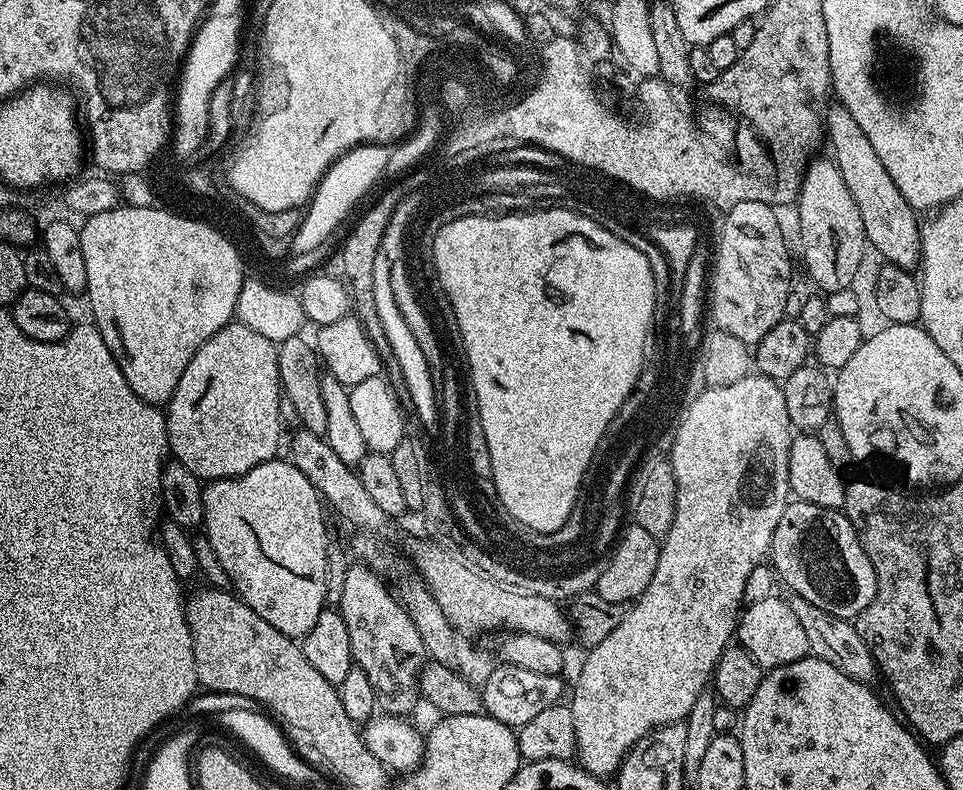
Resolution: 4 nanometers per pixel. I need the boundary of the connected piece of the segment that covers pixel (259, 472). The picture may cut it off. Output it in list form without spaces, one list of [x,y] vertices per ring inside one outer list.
[[[273,458],[262,462],[258,466],[254,466],[254,470],[250,470],[245,476],[231,476],[225,480],[213,480],[205,483],[202,532],[208,535],[208,544],[212,547],[212,552],[216,555],[221,570],[228,575],[229,582],[233,584],[231,587],[234,589],[235,595],[244,600],[246,606],[250,606],[250,610],[254,610],[254,614],[258,614],[258,618],[266,618],[266,622],[270,622],[270,626],[274,626],[274,630],[293,638],[302,638],[307,632],[314,630],[314,622],[318,622],[318,614],[322,614],[326,610],[326,574],[328,573],[328,549],[330,547],[328,526],[324,522],[326,505],[320,499],[320,494],[310,482],[310,478],[306,478],[306,474],[302,474],[302,470],[298,470],[298,466],[294,466],[291,459],[280,459]]]

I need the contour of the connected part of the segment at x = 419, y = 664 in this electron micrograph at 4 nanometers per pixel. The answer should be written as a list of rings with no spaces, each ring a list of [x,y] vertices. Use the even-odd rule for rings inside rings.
[[[353,563],[346,574],[338,611],[346,622],[346,630],[350,630],[350,650],[355,667],[366,670],[366,678],[370,678],[370,686],[374,686],[379,697],[379,707],[392,716],[407,717],[416,700],[418,702],[420,672],[426,663],[426,653],[422,636],[411,621],[410,614],[394,595],[393,589],[389,585],[388,589],[384,582],[385,577],[365,563]]]

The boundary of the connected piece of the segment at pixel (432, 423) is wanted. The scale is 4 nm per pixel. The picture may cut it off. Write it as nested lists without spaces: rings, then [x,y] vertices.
[[[385,255],[377,256],[374,266],[374,306],[371,311],[374,313],[374,320],[376,316],[375,323],[384,335],[383,343],[388,344],[389,350],[392,351],[391,363],[395,364],[398,370],[402,370],[403,391],[408,391],[408,400],[412,403],[421,426],[435,429],[438,424],[438,401],[434,382],[430,378],[430,366],[426,366],[426,357],[422,355],[418,342],[414,342],[414,334],[410,334],[410,326],[406,326],[406,318],[402,318],[402,310],[398,310],[398,302],[394,302],[394,290],[390,290]]]

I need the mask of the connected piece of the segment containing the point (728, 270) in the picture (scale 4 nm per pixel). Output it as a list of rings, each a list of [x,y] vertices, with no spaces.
[[[738,202],[738,206],[734,206],[733,208],[727,209],[726,215],[728,216],[724,220],[724,229],[720,232],[720,241],[716,244],[716,256],[714,252],[714,259],[711,261],[710,264],[710,304],[712,300],[712,316],[714,319],[716,319],[715,327],[719,329],[721,332],[725,332],[726,334],[734,334],[734,338],[738,338],[743,342],[743,344],[749,345],[749,346],[755,346],[759,340],[762,338],[766,338],[766,333],[768,333],[769,330],[774,330],[774,326],[778,326],[778,322],[780,320],[785,319],[786,313],[784,312],[788,308],[788,295],[792,292],[792,260],[790,257],[788,257],[788,244],[786,241],[784,241],[784,232],[782,229],[780,229],[780,220],[778,217],[776,217],[777,209],[773,207],[773,205],[770,204],[763,204],[762,202]]]

